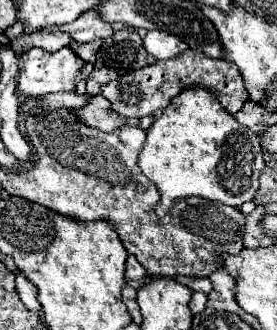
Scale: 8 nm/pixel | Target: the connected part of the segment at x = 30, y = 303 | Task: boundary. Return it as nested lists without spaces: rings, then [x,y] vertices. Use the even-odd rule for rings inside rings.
[[[24,274],[16,276],[16,292],[20,296],[20,300],[26,304],[28,310],[38,312],[40,310],[40,302],[38,302],[38,290],[32,282],[28,282],[28,278],[24,278]]]

